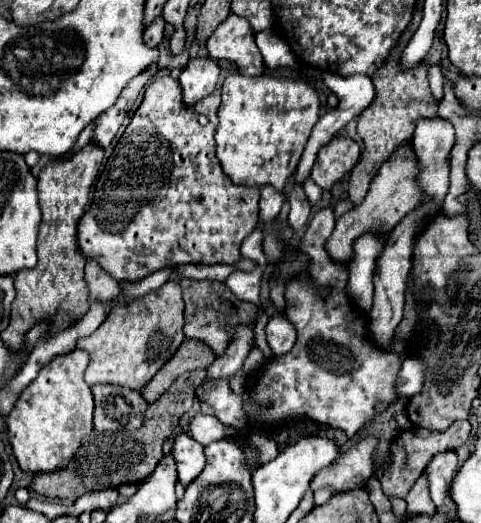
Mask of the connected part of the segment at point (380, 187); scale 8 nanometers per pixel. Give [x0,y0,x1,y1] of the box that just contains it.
[325,143,421,263]

